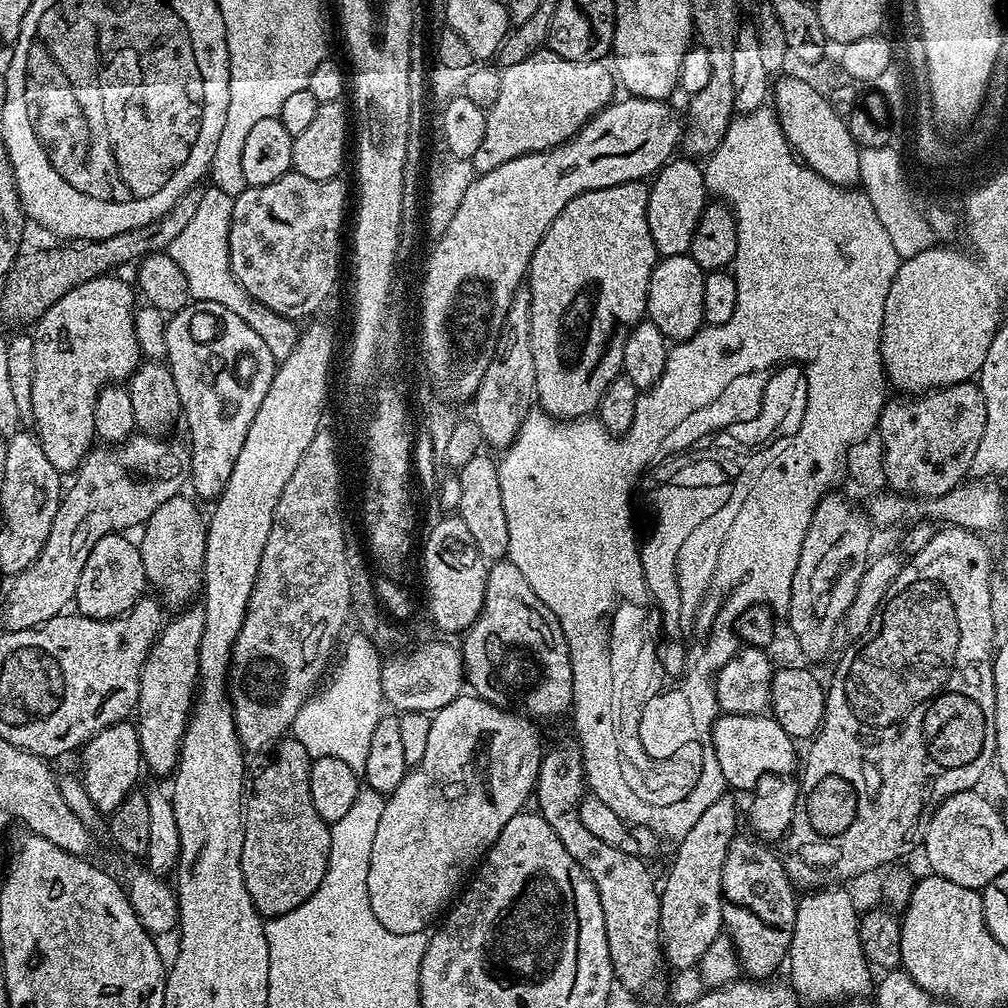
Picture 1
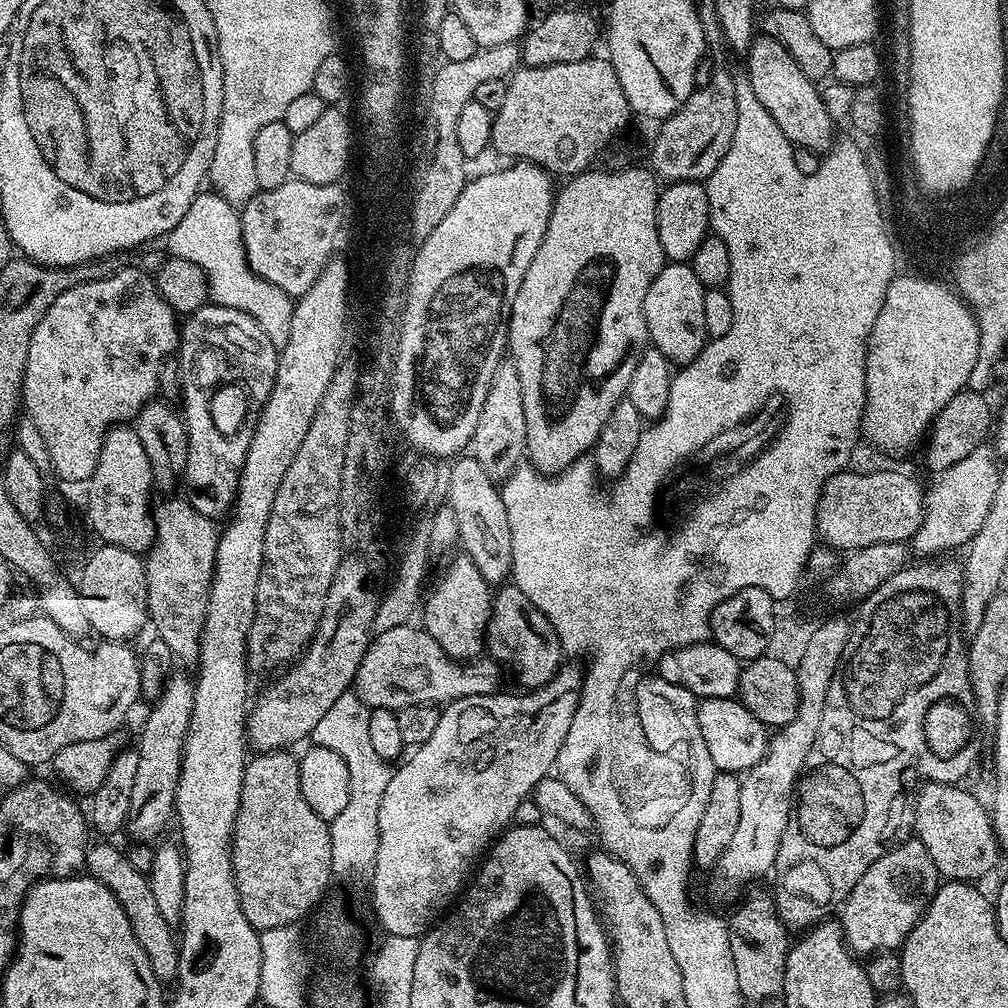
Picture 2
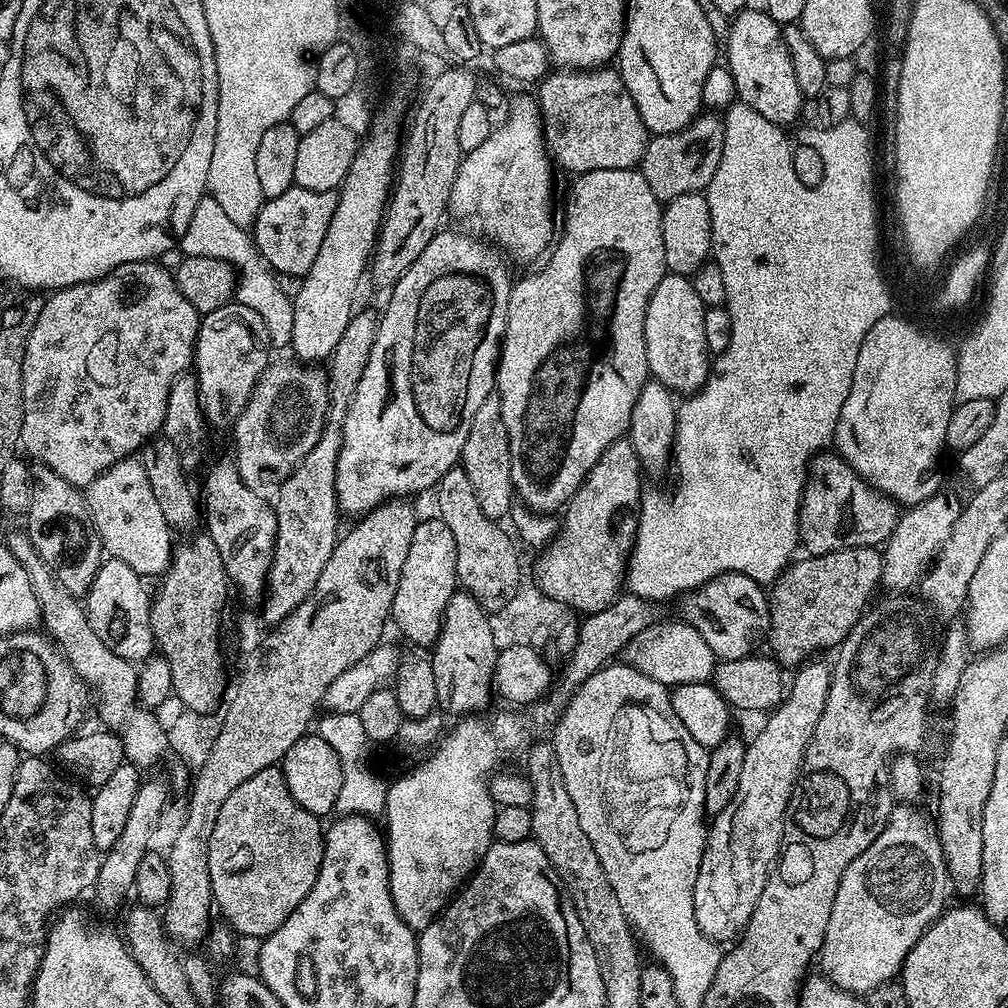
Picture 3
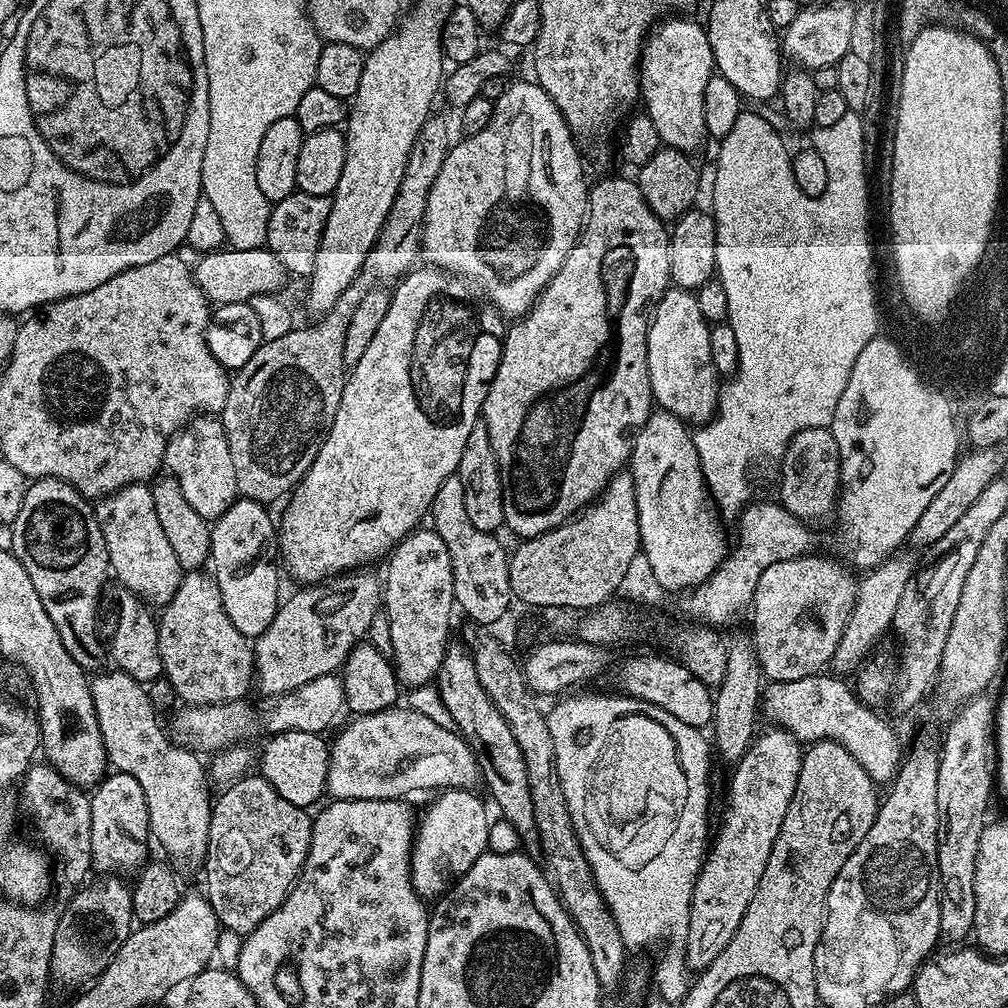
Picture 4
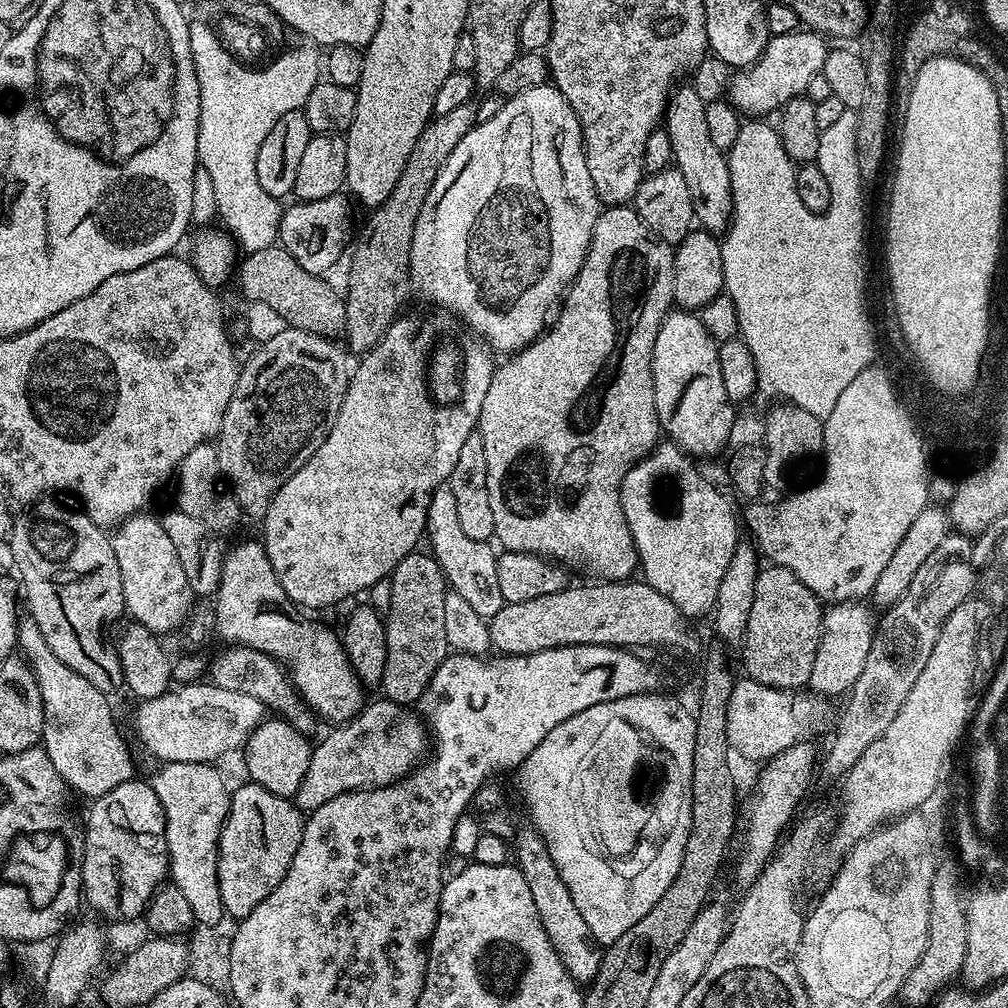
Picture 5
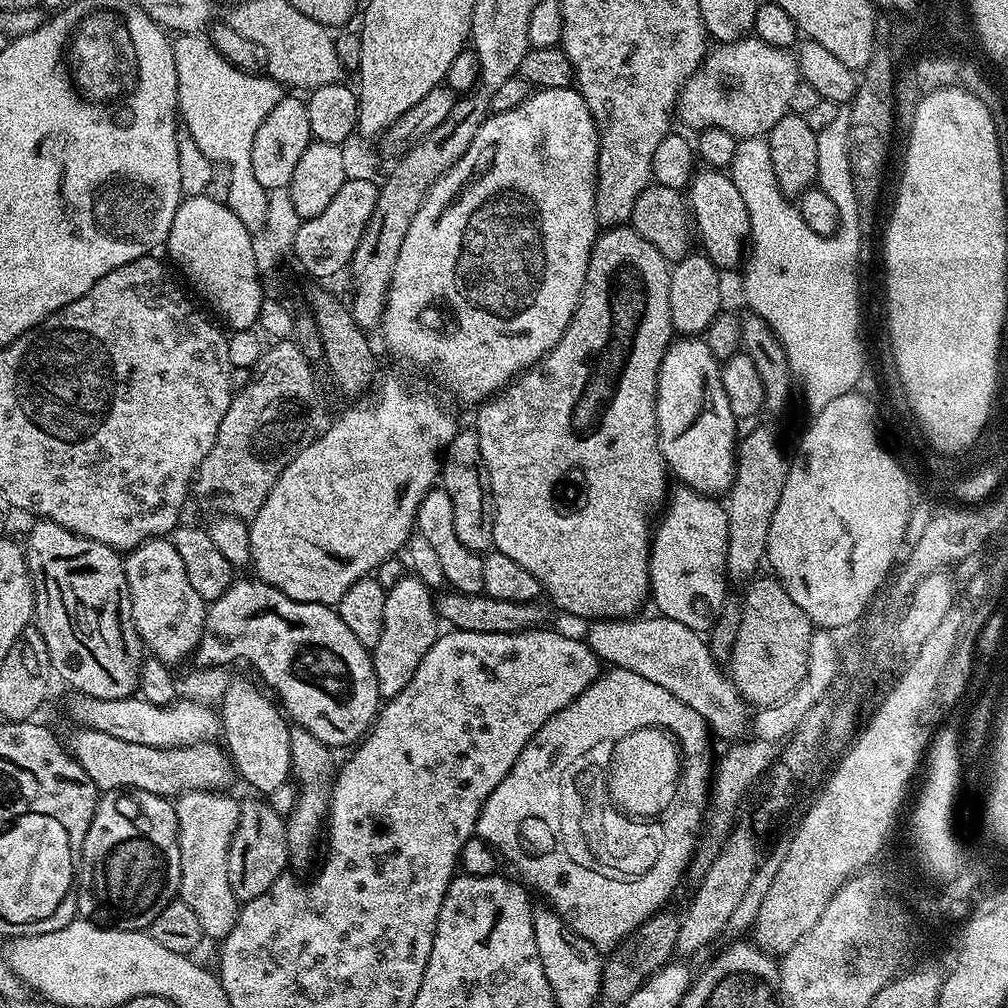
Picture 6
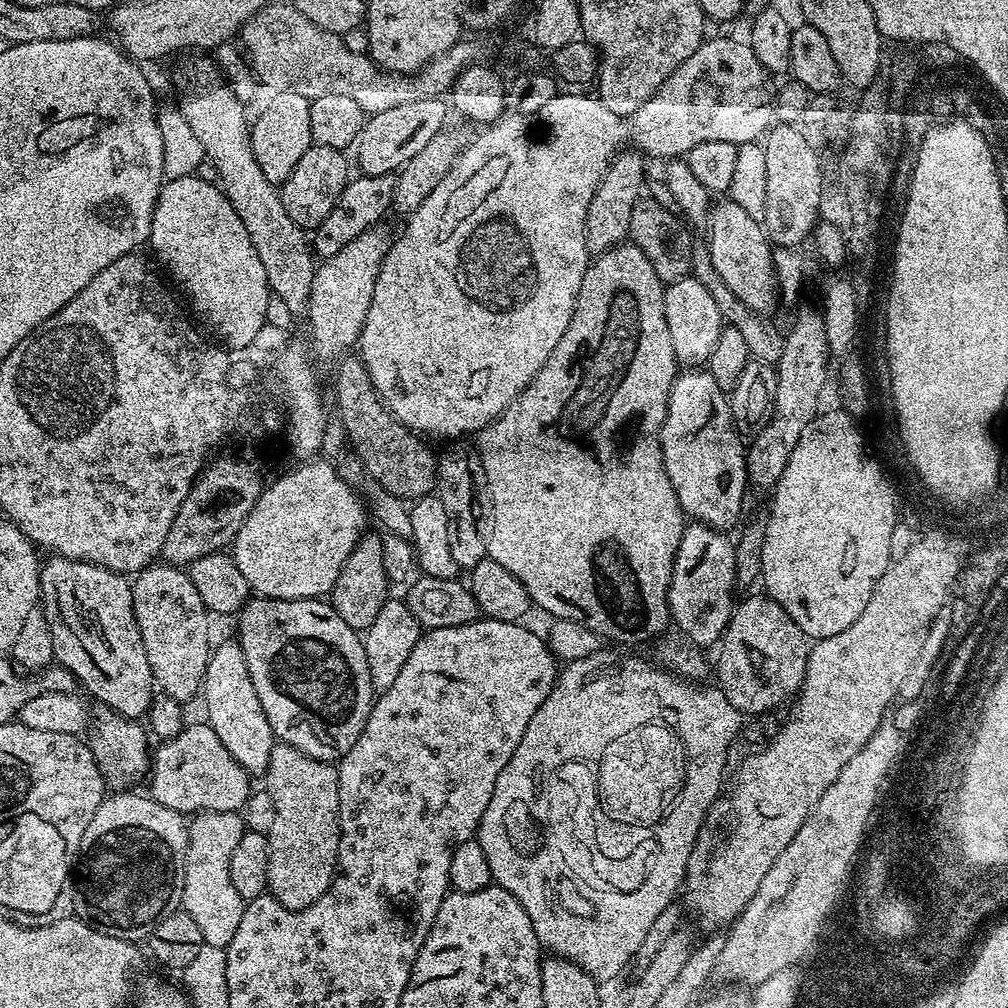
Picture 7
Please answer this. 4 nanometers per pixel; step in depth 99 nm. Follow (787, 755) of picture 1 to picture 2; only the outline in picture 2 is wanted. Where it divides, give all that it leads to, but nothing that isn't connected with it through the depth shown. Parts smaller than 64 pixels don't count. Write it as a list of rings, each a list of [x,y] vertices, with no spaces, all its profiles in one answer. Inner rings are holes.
[[[703,698],[696,706],[698,730],[702,730],[702,742],[710,750],[710,758],[717,772],[743,774],[753,768],[766,754],[770,739],[769,729],[736,698]]]

